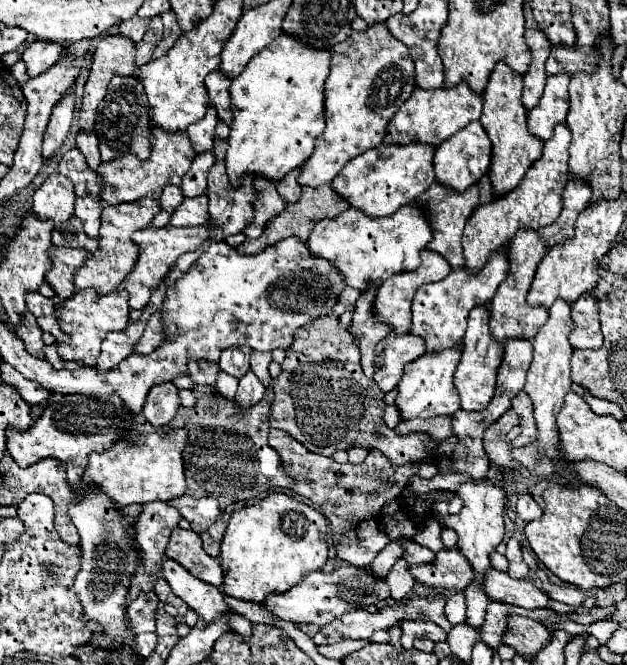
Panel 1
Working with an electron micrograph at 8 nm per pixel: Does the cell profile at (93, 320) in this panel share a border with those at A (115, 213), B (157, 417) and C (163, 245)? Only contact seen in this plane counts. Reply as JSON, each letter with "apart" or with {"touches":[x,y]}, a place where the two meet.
{"A":{"touches":[96,291]},"B":"apart","C":{"touches":[127,297]}}

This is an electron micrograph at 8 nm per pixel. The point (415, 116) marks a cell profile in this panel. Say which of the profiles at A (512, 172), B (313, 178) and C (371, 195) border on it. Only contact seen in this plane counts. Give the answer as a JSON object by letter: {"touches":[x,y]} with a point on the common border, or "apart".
{"A":{"touches":[482,108]},"B":{"touches":[395,114]},"C":{"touches":[409,143]}}

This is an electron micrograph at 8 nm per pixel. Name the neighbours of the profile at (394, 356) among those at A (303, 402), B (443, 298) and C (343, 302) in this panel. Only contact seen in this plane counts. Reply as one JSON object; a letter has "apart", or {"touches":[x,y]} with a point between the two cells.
{"A":{"touches":[378,386]},"B":{"touches":[420,338]},"C":"apart"}

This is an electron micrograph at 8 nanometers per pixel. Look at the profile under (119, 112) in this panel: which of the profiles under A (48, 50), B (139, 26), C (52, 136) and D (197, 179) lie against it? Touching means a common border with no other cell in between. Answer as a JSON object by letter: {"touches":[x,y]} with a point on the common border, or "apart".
{"A":"apart","B":"apart","C":"apart","D":"apart"}

